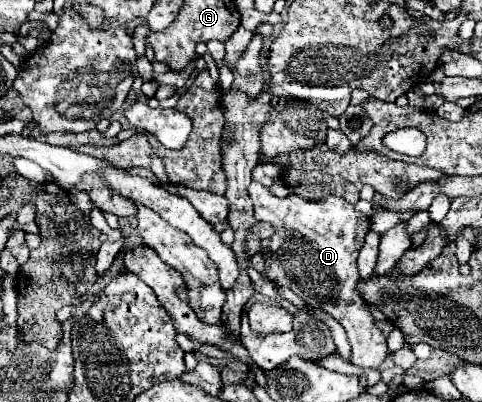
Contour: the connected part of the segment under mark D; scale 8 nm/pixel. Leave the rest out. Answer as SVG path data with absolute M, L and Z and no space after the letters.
M261 183L249 185L249 197L253 201L255 221L271 223L275 231L269 239L269 257L261 273L263 279L271 281L275 287L291 289L307 305L337 319L347 331L353 365L377 369L389 349L383 333L373 323L367 301L359 293L359 283L363 279L357 271L357 255L371 227L369 217L355 211L353 205L341 197L329 195L329 199L321 201L307 201L299 195L275 197Z

